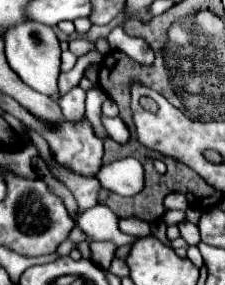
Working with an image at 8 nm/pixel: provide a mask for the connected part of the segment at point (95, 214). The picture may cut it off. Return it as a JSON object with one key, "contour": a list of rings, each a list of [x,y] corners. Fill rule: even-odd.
{"contour":[[[95,205],[83,211],[77,219],[77,225],[93,239],[93,241],[113,241],[119,247],[135,243],[139,237],[125,235],[119,231],[119,217],[107,205]]]}

